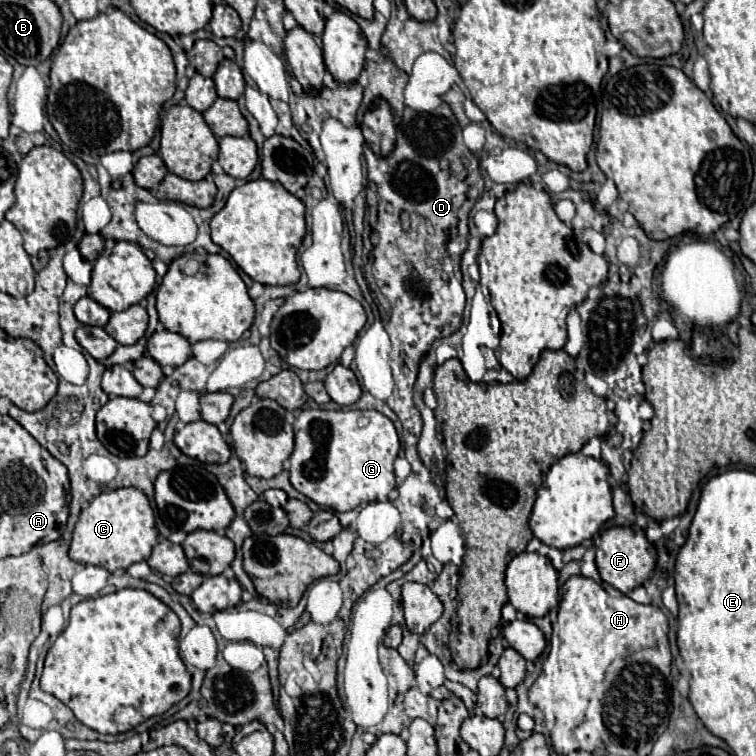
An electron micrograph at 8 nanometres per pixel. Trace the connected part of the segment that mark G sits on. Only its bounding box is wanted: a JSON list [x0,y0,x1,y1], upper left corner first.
[290,410,400,512]

